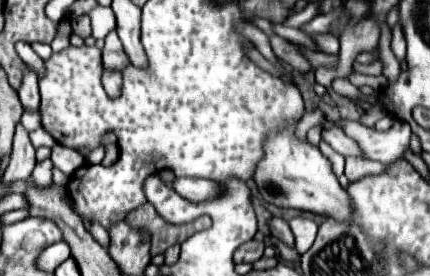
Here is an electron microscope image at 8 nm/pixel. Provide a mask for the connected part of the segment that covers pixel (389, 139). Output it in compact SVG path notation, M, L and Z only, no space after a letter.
M346 120L346 130L348 136L354 136L354 140L358 140L362 152L366 152L366 158L384 164L394 164L402 160L408 152L410 138L412 138L410 126L402 120L396 120L394 126L386 132L378 132L360 122Z

